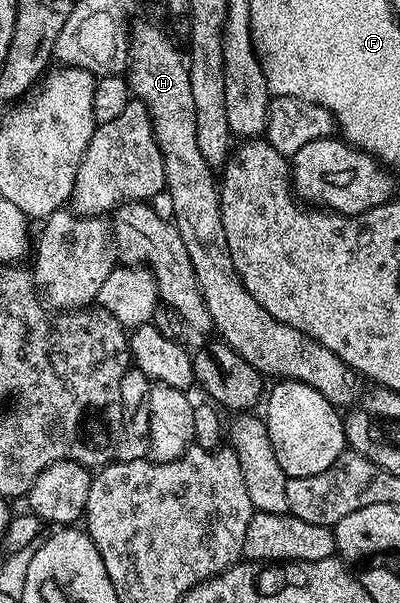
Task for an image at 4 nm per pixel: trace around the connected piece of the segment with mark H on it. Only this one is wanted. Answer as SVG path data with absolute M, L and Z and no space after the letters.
M140 24L130 32L130 59L126 69L126 79L131 95L141 100L148 108L152 119L152 129L160 143L160 153L164 163L164 186L166 197L172 203L171 219L176 225L178 234L182 234L182 243L186 245L186 254L190 254L190 262L194 266L194 274L198 278L198 286L202 290L202 298L206 302L206 310L210 310L212 327L215 335L223 343L230 345L239 356L254 370L258 370L265 378L275 378L277 381L297 380L306 386L314 386L330 403L335 404L337 409L344 410L355 405L357 375L348 365L338 358L322 342L302 334L302 330L294 330L294 326L286 326L286 322L278 322L246 290L238 270L234 270L234 258L230 258L230 245L226 243L226 230L222 226L222 214L220 213L220 190L217 177L213 169L208 167L206 158L202 158L198 150L198 138L196 137L196 123L194 122L194 94L190 90L190 74L185 57L168 41L167 36L148 24Z

